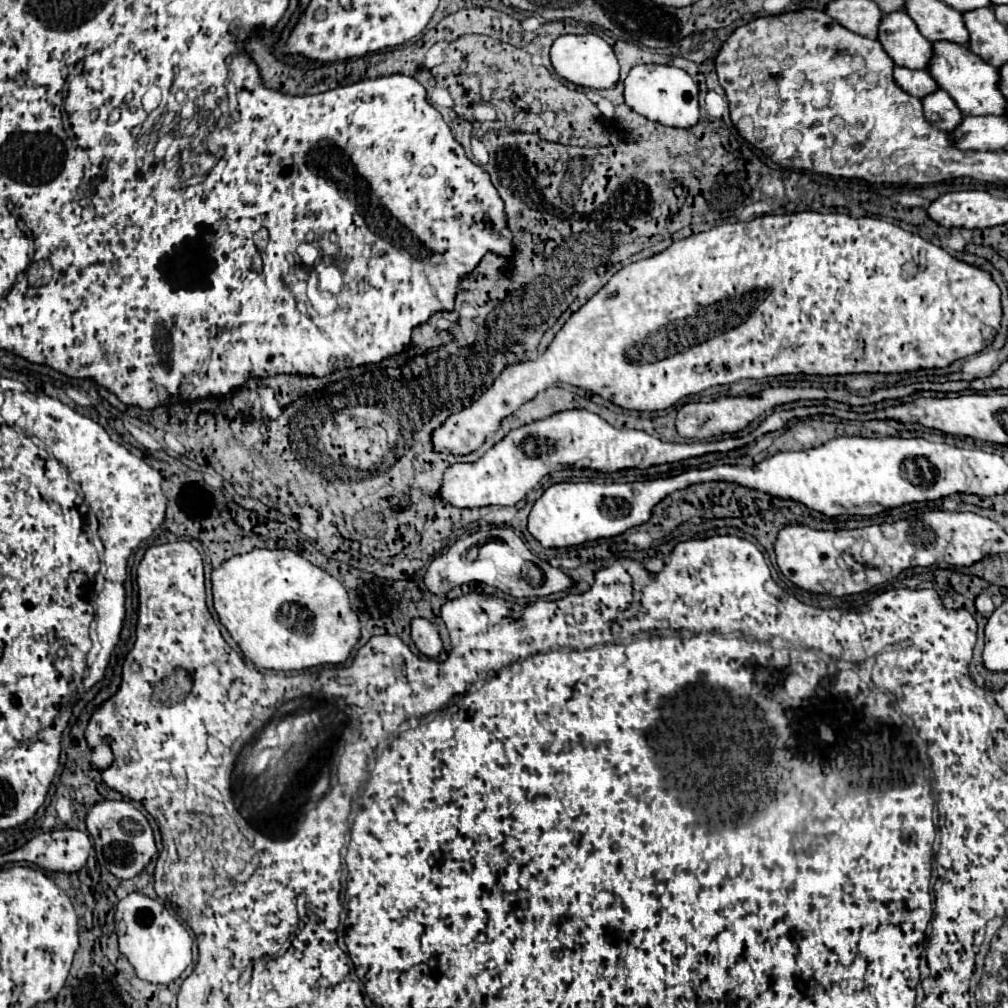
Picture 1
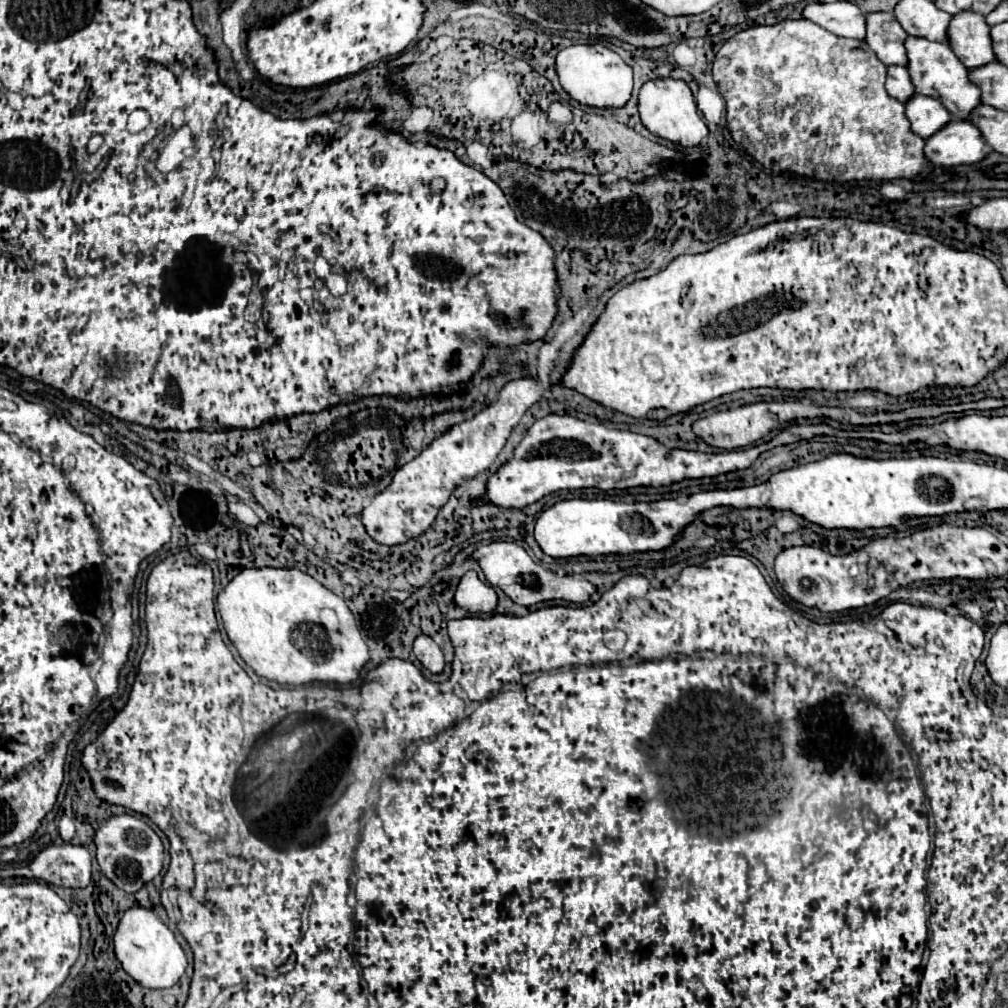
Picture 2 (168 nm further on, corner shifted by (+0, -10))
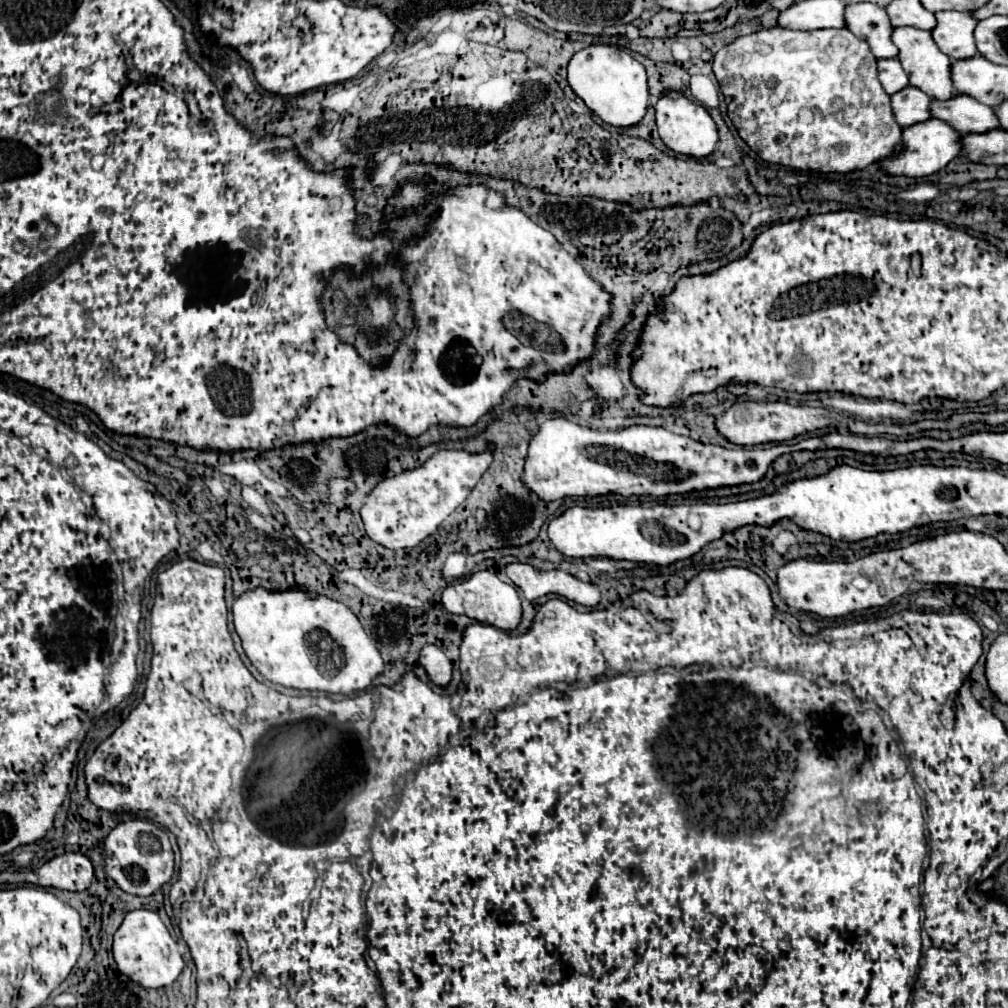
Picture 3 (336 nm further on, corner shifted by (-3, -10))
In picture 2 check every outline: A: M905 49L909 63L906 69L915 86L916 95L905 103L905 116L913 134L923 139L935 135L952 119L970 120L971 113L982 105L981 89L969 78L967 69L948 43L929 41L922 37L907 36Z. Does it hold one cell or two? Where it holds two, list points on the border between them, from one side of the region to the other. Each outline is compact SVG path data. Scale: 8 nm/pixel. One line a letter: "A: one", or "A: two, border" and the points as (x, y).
A: two, border (916, 94), (933, 96), (948, 111), (952, 118)

